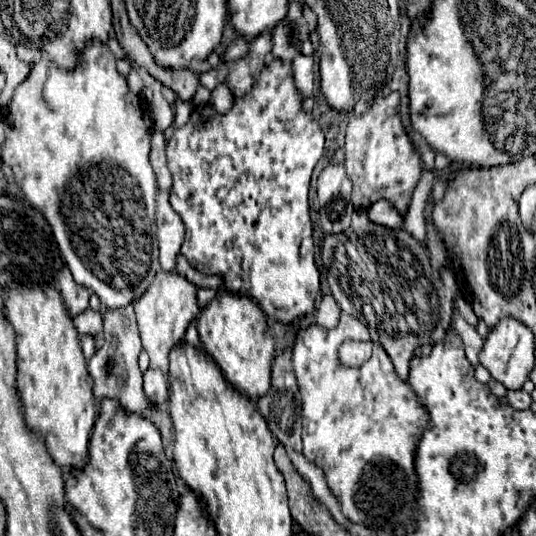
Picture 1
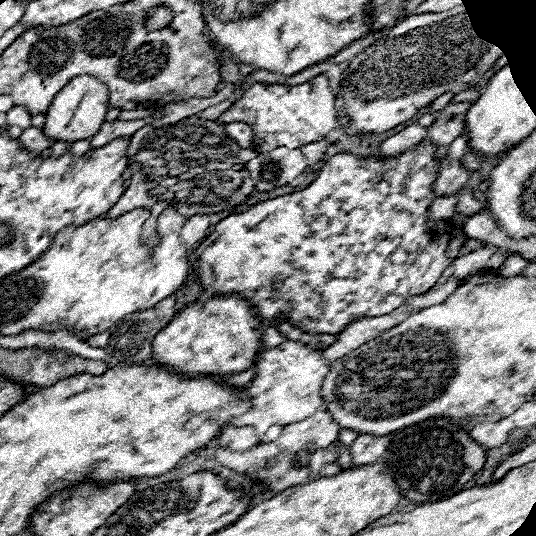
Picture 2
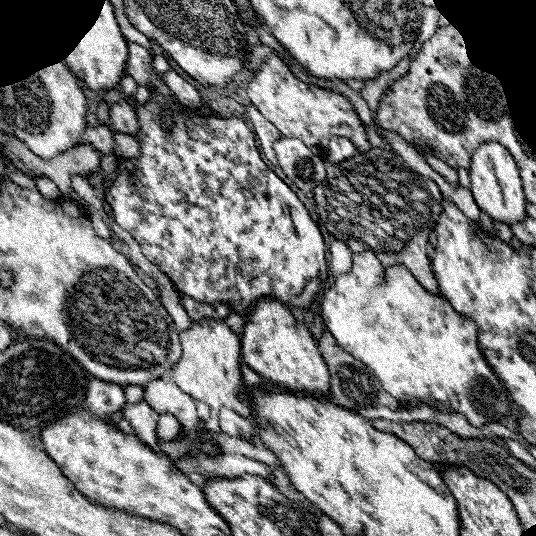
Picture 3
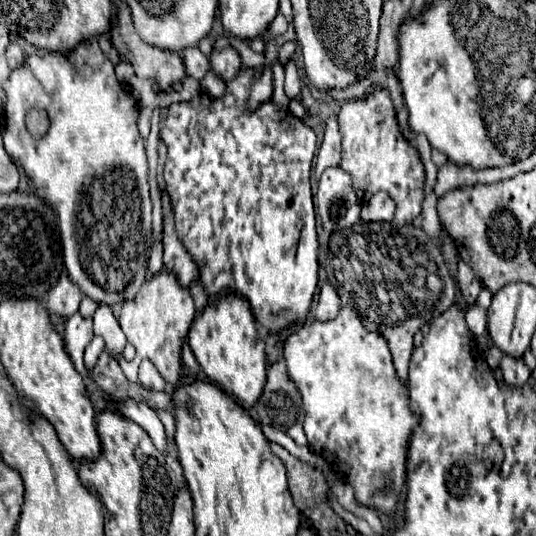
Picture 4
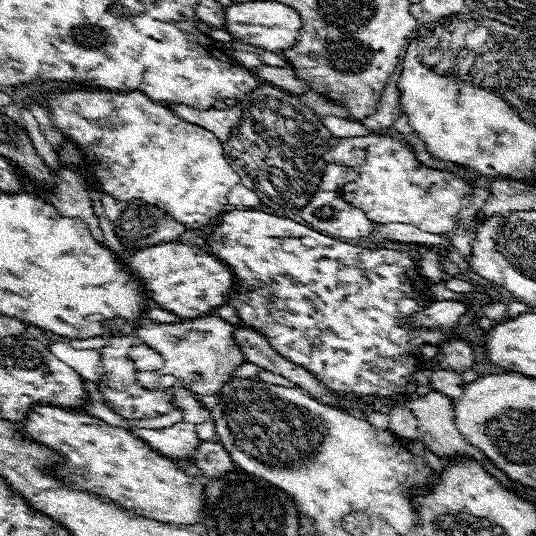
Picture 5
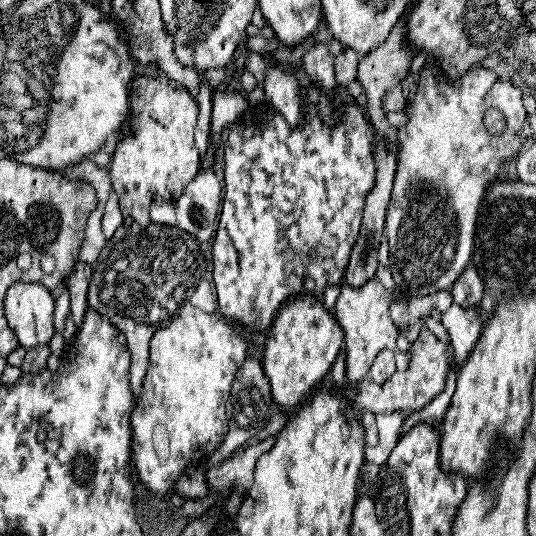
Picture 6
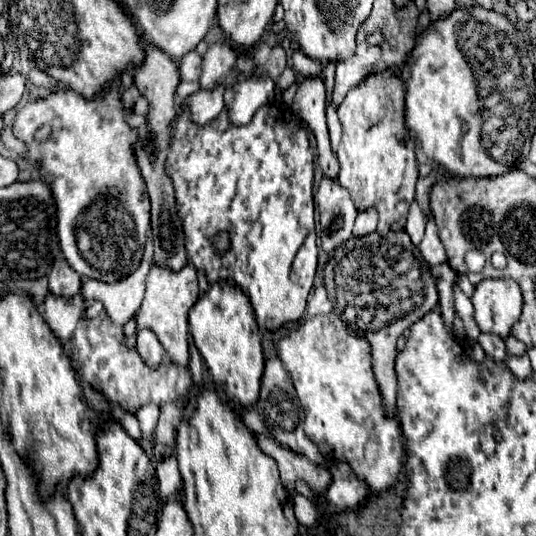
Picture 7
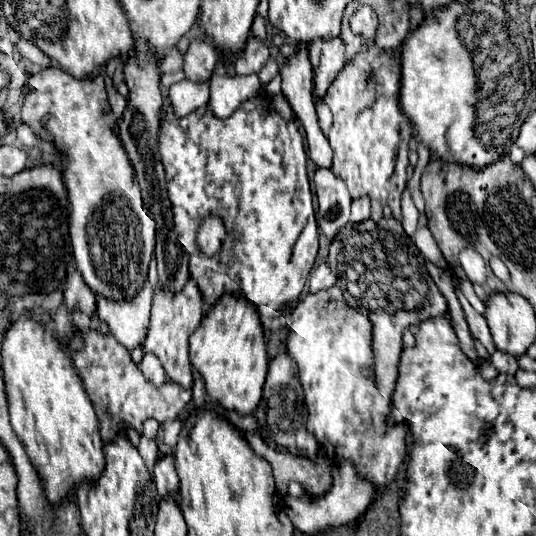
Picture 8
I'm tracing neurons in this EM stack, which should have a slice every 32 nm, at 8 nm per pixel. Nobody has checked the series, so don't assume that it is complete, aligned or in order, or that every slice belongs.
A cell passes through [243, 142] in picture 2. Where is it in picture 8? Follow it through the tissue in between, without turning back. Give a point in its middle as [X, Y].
[360, 210]

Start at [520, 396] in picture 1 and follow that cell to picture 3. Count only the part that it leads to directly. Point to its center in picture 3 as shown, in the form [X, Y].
[532, 232]

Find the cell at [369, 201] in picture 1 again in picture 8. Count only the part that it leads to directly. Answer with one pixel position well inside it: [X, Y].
[371, 141]

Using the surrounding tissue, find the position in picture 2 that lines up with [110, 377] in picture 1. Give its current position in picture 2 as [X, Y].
[278, 472]

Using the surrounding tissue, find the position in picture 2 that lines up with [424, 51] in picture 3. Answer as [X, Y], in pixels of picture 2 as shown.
[190, 16]

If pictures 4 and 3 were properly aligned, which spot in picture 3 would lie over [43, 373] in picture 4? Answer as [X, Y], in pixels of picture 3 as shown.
[123, 477]

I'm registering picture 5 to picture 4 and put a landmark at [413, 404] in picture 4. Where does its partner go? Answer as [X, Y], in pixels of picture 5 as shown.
[156, 92]

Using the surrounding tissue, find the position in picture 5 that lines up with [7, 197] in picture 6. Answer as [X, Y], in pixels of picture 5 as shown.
[383, 27]

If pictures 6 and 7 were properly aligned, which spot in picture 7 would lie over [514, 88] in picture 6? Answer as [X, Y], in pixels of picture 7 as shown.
[25, 107]

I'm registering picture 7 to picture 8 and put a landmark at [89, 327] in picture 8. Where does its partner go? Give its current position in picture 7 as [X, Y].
[78, 306]

